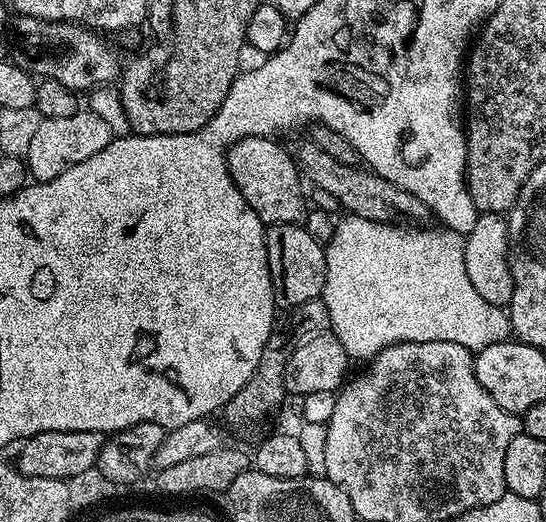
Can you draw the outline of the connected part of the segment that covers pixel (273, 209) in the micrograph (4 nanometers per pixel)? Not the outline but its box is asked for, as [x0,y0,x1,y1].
[229,135,307,225]

